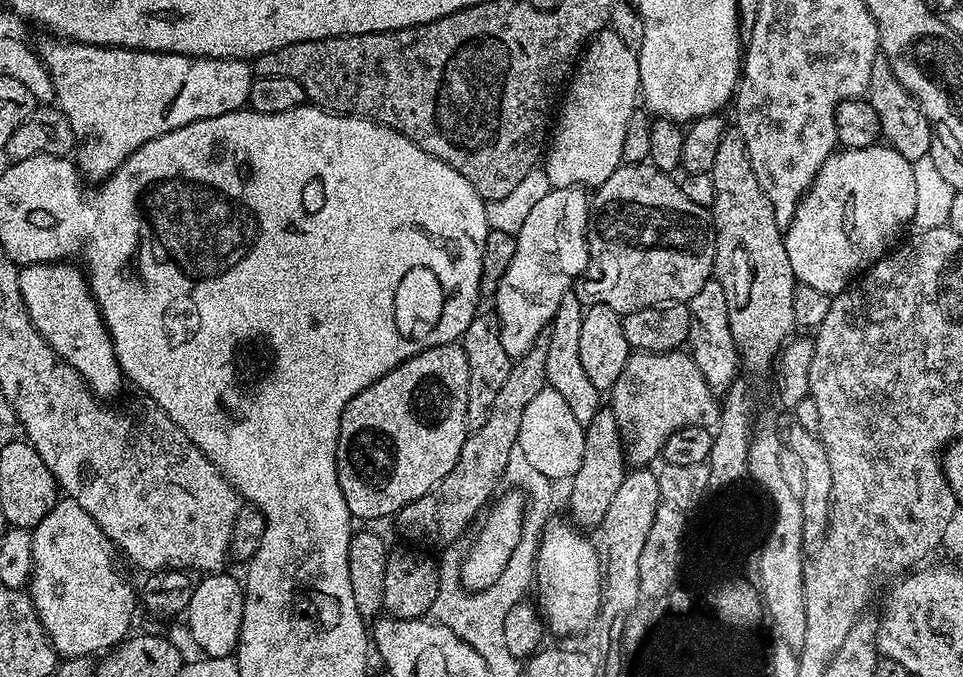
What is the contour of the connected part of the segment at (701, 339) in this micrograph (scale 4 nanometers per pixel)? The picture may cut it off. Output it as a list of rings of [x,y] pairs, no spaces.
[[[714,278],[707,280],[702,286],[702,290],[698,290],[698,294],[694,294],[694,298],[687,301],[687,306],[690,314],[688,344],[690,345],[691,358],[698,366],[698,370],[702,370],[702,374],[712,391],[717,394],[724,394],[732,384],[737,383],[736,367],[741,367],[742,364],[740,353],[736,351],[734,334],[730,334],[730,306],[726,306],[726,290],[722,290],[722,286]]]

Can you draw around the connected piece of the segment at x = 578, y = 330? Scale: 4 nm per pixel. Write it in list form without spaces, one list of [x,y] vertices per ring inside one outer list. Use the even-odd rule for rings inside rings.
[[[570,290],[562,298],[558,310],[554,314],[550,327],[546,332],[548,349],[546,350],[546,378],[547,387],[562,394],[563,401],[570,406],[571,413],[581,424],[587,426],[594,414],[602,407],[602,394],[586,378],[586,370],[582,370],[582,358],[578,354],[578,341],[582,338],[582,318],[585,305],[580,303],[575,291]]]

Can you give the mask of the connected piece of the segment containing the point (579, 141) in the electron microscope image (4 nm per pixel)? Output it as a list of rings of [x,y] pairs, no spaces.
[[[611,26],[602,29],[588,41],[579,57],[570,76],[570,85],[563,93],[562,103],[558,108],[558,119],[555,121],[554,131],[550,136],[550,147],[546,152],[546,160],[548,156],[546,171],[552,187],[575,188],[589,186],[588,184],[598,186],[606,182],[610,174],[614,174],[614,170],[622,163],[622,142],[626,138],[626,122],[630,122],[630,114],[637,111],[639,96],[640,58],[638,53],[630,50],[630,46],[626,46],[626,42],[618,38],[618,34]]]

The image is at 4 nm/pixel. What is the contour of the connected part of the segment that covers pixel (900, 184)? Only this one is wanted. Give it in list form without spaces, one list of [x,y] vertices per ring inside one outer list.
[[[877,142],[869,148],[846,148],[833,152],[813,178],[786,228],[784,245],[790,254],[790,264],[797,281],[829,294],[843,292],[897,243],[896,235],[905,231],[900,222],[912,224],[917,199],[912,161],[902,158],[898,150]]]

